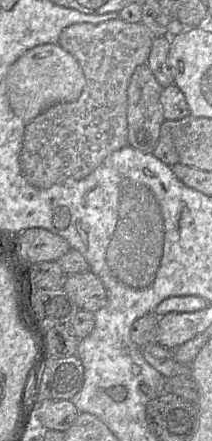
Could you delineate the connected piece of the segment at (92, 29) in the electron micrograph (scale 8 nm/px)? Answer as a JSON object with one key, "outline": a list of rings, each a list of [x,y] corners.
{"outline":[[[118,19],[99,24],[75,23],[64,28],[58,45],[80,65],[85,85],[80,97],[71,103],[56,104],[25,125],[19,154],[19,166],[25,180],[39,189],[48,189],[65,181],[77,181],[90,175],[113,152],[127,145],[127,89],[135,69],[146,64],[153,36],[142,23]]]}

